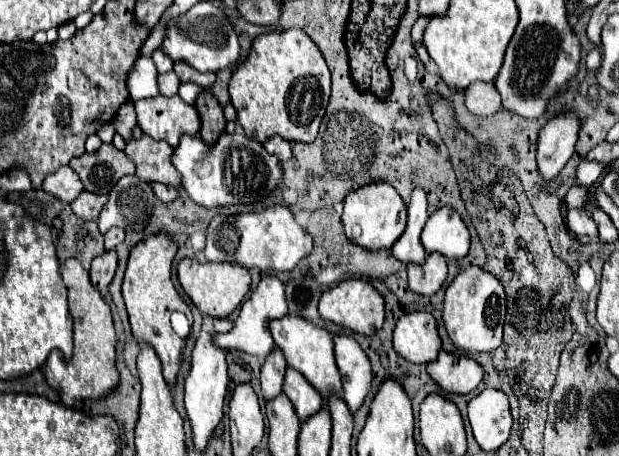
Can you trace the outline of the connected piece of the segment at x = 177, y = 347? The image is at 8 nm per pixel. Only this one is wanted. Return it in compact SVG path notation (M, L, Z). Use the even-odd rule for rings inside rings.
M158 233L154 237L148 237L146 241L138 243L132 249L130 259L128 259L126 277L122 283L122 293L124 293L128 317L130 317L132 337L140 345L148 345L156 351L156 355L162 361L164 379L170 387L176 385L176 379L178 379L178 373L182 367L182 351L184 351L184 341L172 329L170 315L174 311L180 311L188 317L188 321L192 321L190 307L180 299L180 295L176 293L172 279L170 279L174 257L176 257L176 243L172 243L166 233Z

